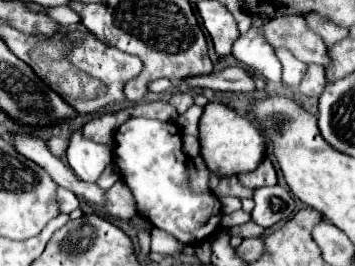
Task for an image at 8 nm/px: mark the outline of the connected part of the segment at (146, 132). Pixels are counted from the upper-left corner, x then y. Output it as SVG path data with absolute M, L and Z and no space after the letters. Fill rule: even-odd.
M131 118L115 132L113 162L120 169L121 180L129 186L129 190L135 198L137 212L141 216L145 216L147 220L151 220L153 226L173 234L183 246L187 246L187 244L195 244L195 242L205 240L209 234L213 234L217 230L217 224L221 220L221 204L211 192L203 192L203 194L189 192L189 188L187 188L187 168L185 168L187 158L181 150L181 136L179 134L181 132L179 132L177 124L151 120L151 118ZM211 216L215 216L215 224L207 226Z

